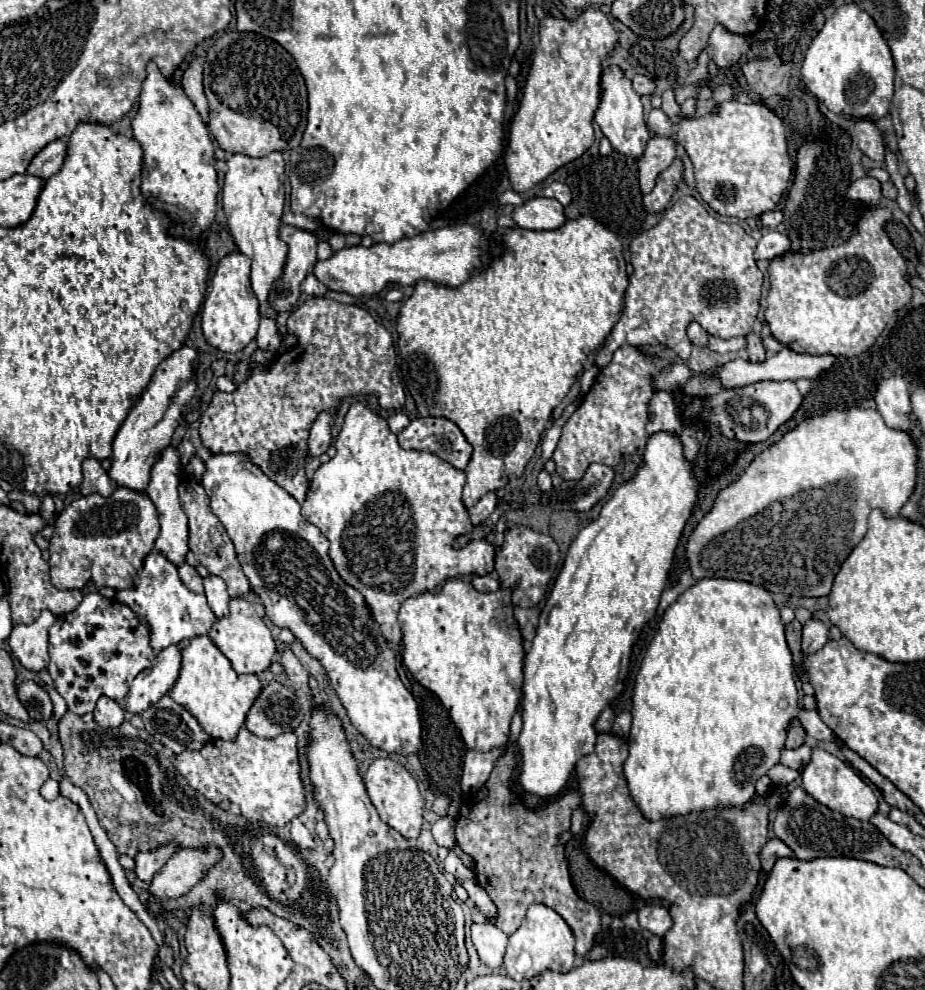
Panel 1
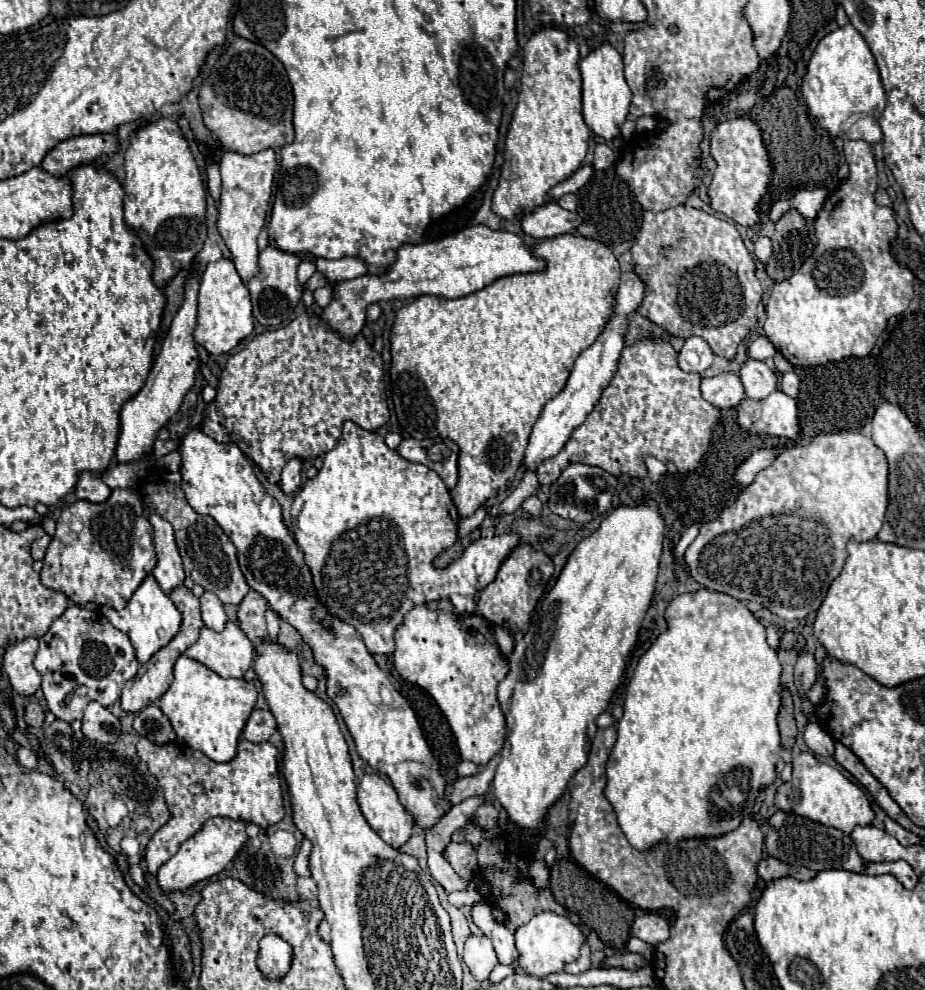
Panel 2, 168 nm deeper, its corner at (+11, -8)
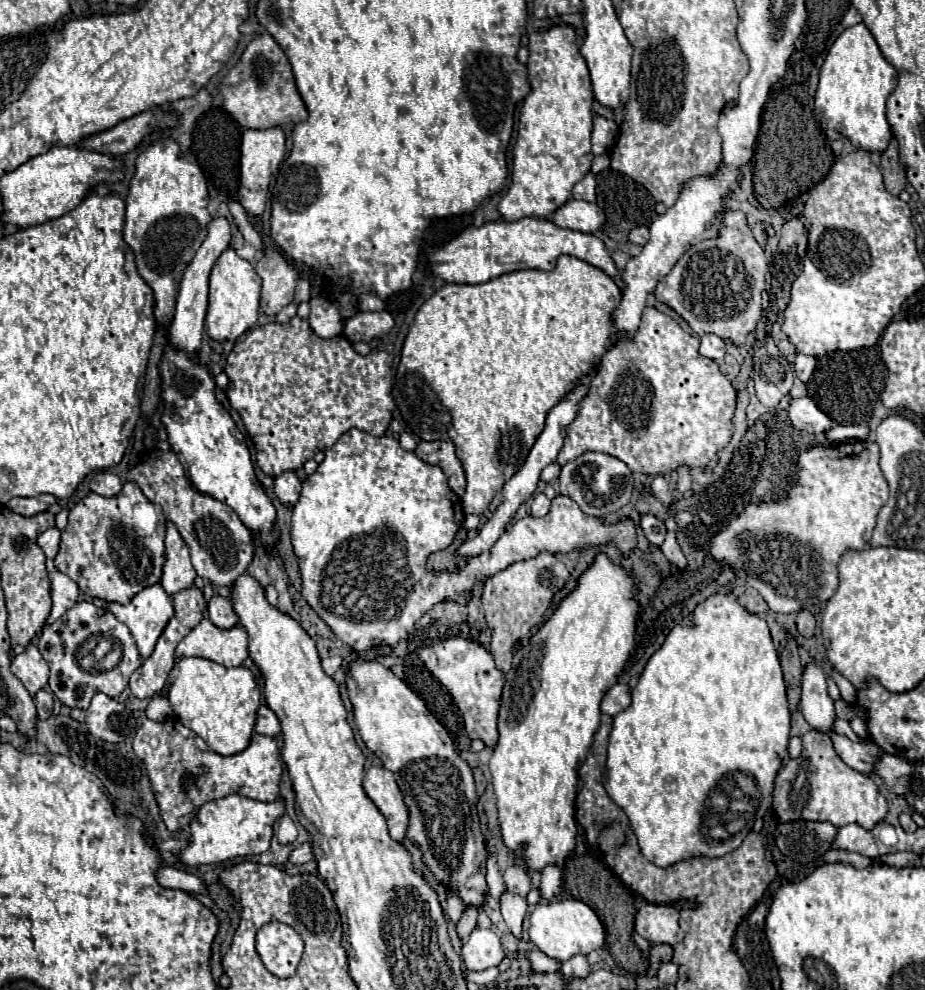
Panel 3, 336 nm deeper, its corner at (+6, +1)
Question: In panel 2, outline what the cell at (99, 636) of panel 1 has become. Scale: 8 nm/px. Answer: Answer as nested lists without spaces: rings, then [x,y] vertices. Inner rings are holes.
[[[72,605],[52,623],[48,633],[44,637],[40,637],[40,649],[38,649],[36,657],[34,657],[34,667],[42,675],[42,693],[46,697],[48,709],[58,719],[62,719],[66,723],[72,723],[74,719],[82,719],[84,709],[86,709],[86,705],[90,701],[98,701],[104,707],[114,705],[114,701],[122,693],[124,683],[138,673],[140,663],[138,663],[138,659],[134,655],[134,647],[132,647],[126,633],[118,631],[102,613],[88,611],[84,607]]]

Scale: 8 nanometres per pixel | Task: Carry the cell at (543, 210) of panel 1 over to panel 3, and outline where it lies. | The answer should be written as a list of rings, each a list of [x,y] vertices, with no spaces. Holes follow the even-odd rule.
[[[573,198],[565,206],[561,206],[551,216],[551,220],[561,228],[571,228],[579,232],[597,232],[607,224],[607,218],[597,204]]]

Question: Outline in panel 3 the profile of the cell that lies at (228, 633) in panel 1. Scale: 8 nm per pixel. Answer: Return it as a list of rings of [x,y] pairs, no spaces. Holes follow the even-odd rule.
[[[203,618],[175,650],[175,660],[185,656],[201,656],[227,668],[241,666],[249,656],[247,632],[239,624],[231,630],[221,630],[209,618]]]

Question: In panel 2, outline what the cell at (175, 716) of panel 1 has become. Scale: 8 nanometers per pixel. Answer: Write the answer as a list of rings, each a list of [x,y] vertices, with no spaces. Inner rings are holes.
[[[150,705],[150,707],[142,709],[140,713],[136,713],[132,727],[136,729],[136,733],[140,737],[146,737],[154,745],[160,745],[160,747],[176,741],[176,733],[174,733],[168,717],[160,711],[158,705]]]

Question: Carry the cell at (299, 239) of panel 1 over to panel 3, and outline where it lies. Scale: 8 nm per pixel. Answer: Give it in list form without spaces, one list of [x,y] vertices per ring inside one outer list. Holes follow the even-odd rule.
[[[275,250],[267,252],[255,266],[259,278],[263,280],[261,288],[261,312],[273,318],[283,306],[293,300],[297,272],[289,262]]]

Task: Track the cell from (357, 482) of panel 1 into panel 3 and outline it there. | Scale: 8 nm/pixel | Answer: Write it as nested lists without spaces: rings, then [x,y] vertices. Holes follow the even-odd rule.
[[[357,428],[345,432],[331,448],[325,450],[325,460],[319,464],[317,472],[307,476],[299,502],[291,510],[291,542],[299,562],[303,598],[337,634],[337,638],[343,640],[343,644],[355,652],[363,652],[383,644],[395,646],[435,604],[447,598],[463,602],[469,596],[471,586],[483,576],[493,576],[507,566],[535,558],[545,550],[551,554],[569,554],[573,550],[603,548],[613,544],[619,548],[621,556],[627,558],[637,546],[637,528],[631,518],[607,524],[597,516],[583,514],[571,498],[557,494],[543,518],[527,516],[523,520],[515,520],[489,552],[467,560],[467,566],[461,572],[429,572],[425,568],[429,554],[443,550],[453,542],[461,526],[461,516],[461,498],[449,488],[439,466],[421,462],[413,452],[403,450],[391,436],[375,438]]]

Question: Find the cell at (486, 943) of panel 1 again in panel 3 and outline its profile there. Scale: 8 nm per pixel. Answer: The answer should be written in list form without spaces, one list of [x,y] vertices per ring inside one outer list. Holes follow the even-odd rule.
[[[475,928],[469,940],[461,948],[461,958],[463,958],[465,968],[473,972],[481,972],[491,966],[499,966],[503,956],[505,954],[503,954],[499,936],[491,930]]]

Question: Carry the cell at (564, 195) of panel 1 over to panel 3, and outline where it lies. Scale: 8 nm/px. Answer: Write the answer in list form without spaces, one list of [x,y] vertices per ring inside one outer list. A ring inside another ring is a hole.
[[[589,172],[581,182],[575,184],[573,188],[573,198],[575,200],[587,200],[587,202],[595,202],[595,174]]]

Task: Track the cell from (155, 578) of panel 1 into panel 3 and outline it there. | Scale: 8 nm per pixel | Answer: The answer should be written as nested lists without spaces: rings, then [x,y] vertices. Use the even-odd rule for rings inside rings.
[[[153,584],[133,596],[127,606],[111,602],[109,610],[129,628],[141,658],[149,658],[159,634],[173,616],[173,600],[167,596],[161,584]]]

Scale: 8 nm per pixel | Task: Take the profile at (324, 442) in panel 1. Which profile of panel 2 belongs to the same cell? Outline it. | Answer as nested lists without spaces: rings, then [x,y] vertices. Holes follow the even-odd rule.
[[[292,457],[284,471],[282,471],[282,481],[280,481],[280,487],[286,495],[290,493],[296,493],[298,487],[300,487],[300,481],[302,481],[302,459],[300,457]]]

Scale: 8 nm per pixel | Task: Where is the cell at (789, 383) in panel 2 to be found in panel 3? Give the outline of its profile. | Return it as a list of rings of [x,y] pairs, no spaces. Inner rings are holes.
[[[797,354],[797,360],[795,360],[797,378],[807,382],[811,378],[813,370],[815,370],[815,358],[813,356],[805,356],[805,354]]]

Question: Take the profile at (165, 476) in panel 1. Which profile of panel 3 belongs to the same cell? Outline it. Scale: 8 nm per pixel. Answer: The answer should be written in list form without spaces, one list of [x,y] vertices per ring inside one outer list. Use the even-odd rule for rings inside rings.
[[[171,522],[167,524],[165,548],[167,548],[167,558],[165,558],[165,566],[163,566],[161,586],[169,596],[175,596],[179,590],[191,588],[197,574],[189,560],[189,548]]]

